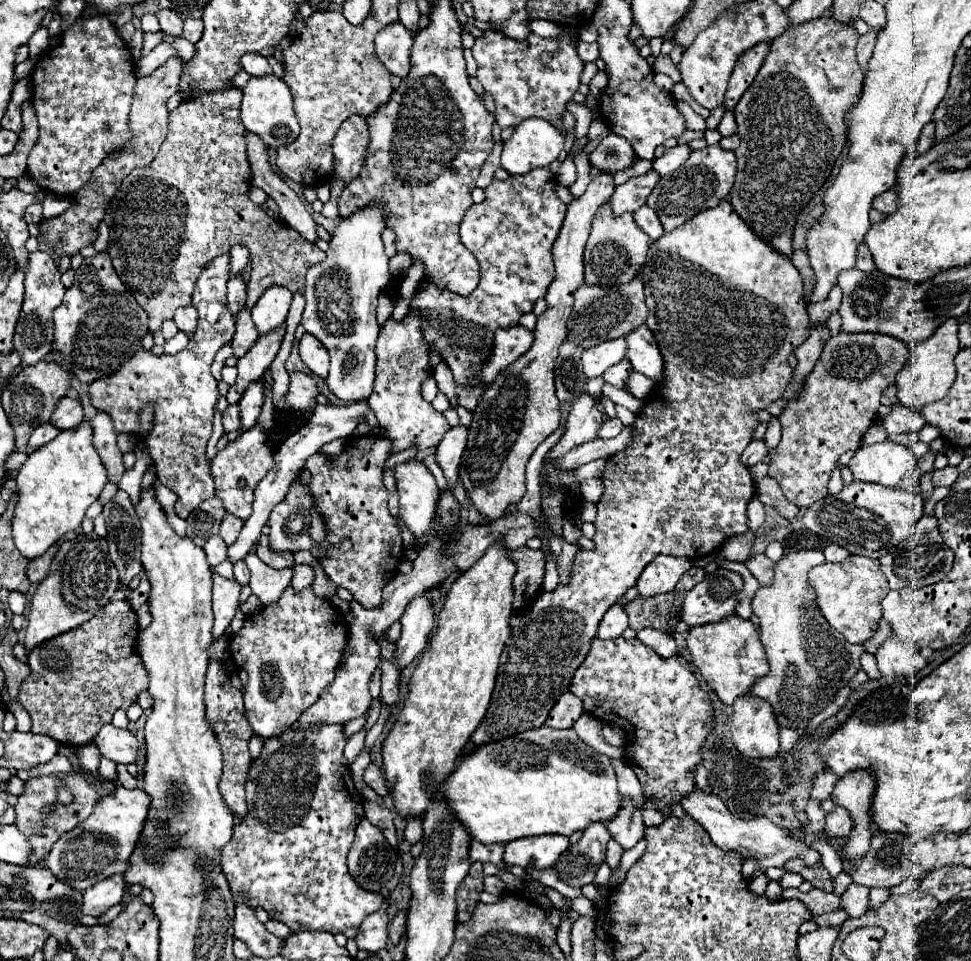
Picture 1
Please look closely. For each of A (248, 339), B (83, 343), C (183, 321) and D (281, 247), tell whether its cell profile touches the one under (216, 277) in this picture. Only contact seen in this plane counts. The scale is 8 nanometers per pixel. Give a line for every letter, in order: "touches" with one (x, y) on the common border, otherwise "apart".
A: touches (235, 328)
B: touches (115, 370)
C: touches (197, 318)
D: touches (202, 271)

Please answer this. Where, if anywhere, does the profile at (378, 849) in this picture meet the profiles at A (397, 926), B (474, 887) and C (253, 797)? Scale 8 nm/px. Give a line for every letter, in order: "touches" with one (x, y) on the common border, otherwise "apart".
A: apart
B: apart
C: touches (347, 864)

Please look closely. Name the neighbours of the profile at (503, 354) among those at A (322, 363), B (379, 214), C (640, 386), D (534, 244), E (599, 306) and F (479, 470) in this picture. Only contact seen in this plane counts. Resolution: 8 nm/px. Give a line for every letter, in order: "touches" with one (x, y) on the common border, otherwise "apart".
A: apart
B: apart
C: apart
D: touches (491, 347)
E: apart
F: touches (515, 360)

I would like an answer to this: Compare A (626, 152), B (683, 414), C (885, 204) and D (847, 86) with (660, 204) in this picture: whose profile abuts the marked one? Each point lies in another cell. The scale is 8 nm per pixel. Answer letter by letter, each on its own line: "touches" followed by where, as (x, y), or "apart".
A: apart
B: touches (694, 216)
C: apart
D: touches (735, 172)

